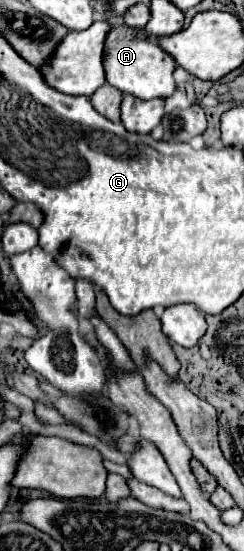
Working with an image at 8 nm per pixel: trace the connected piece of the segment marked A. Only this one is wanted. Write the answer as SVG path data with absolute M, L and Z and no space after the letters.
M126 24L110 26L106 34L106 52L104 52L104 66L106 66L106 82L118 88L124 94L134 94L136 98L150 100L150 98L168 98L176 84L174 84L174 68L176 62L170 58L162 46L154 38L148 38L142 30L130 30Z

